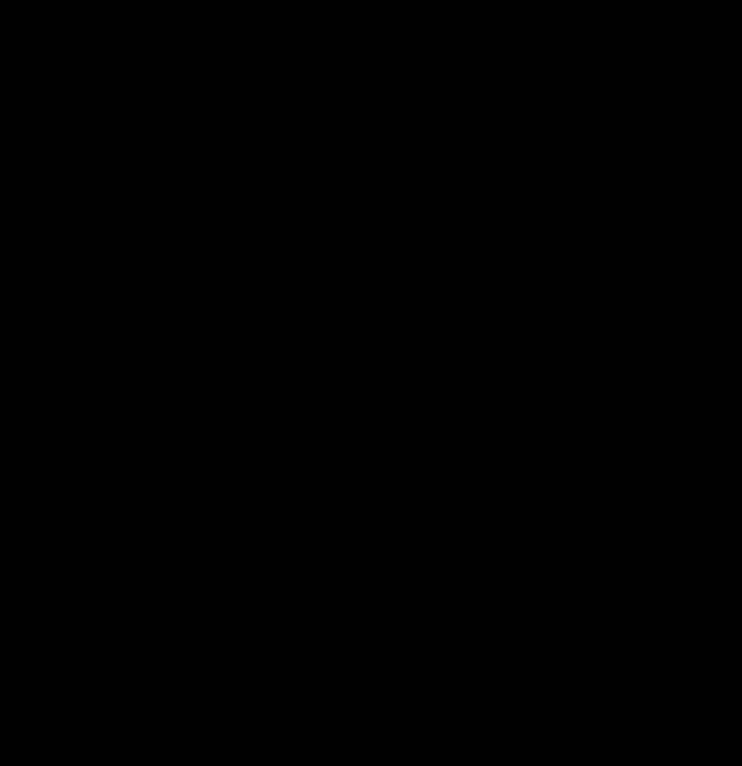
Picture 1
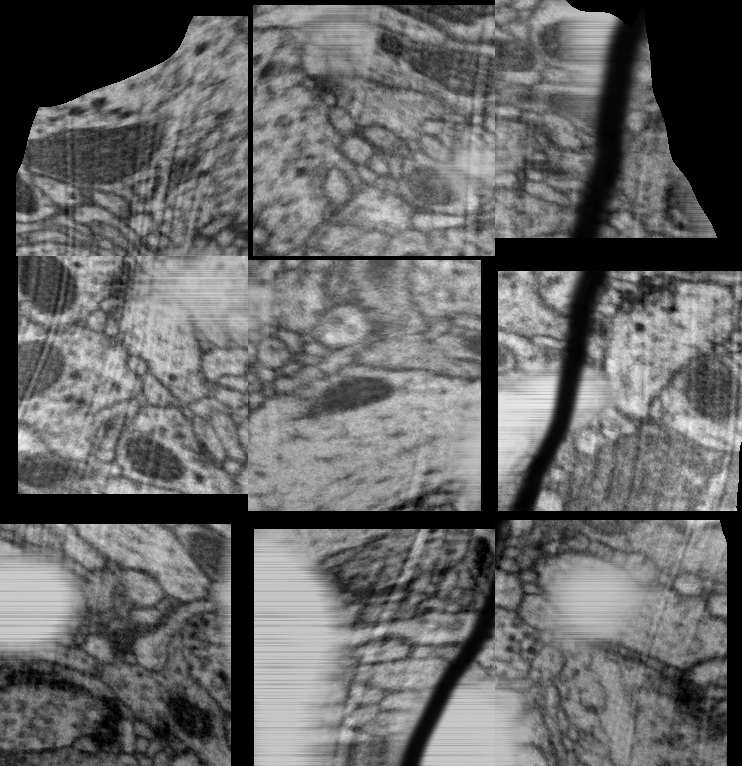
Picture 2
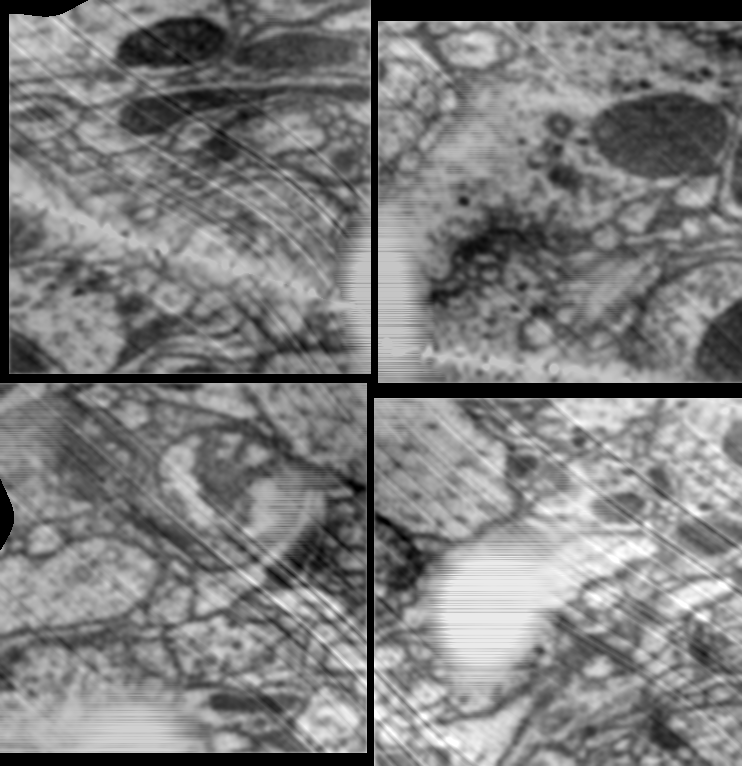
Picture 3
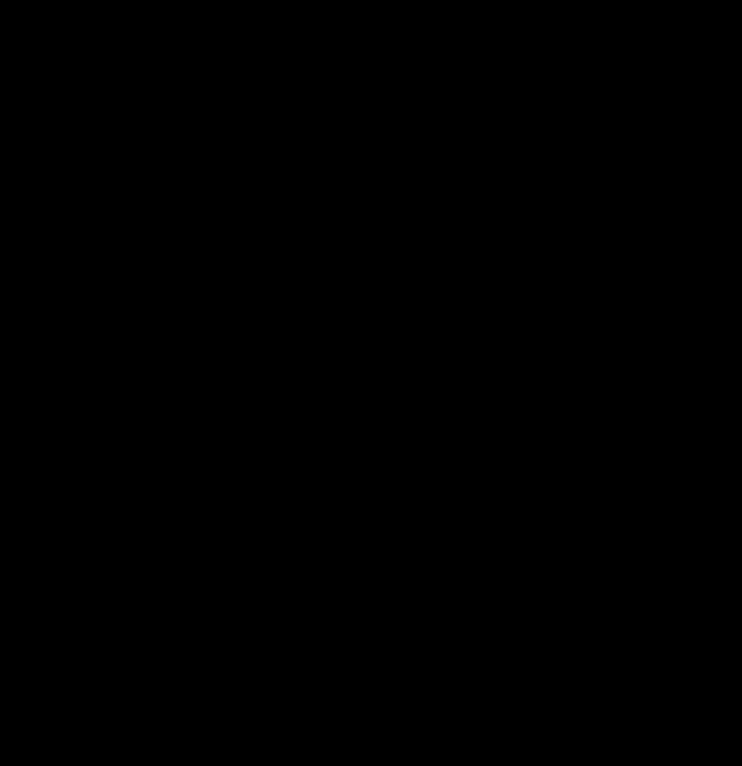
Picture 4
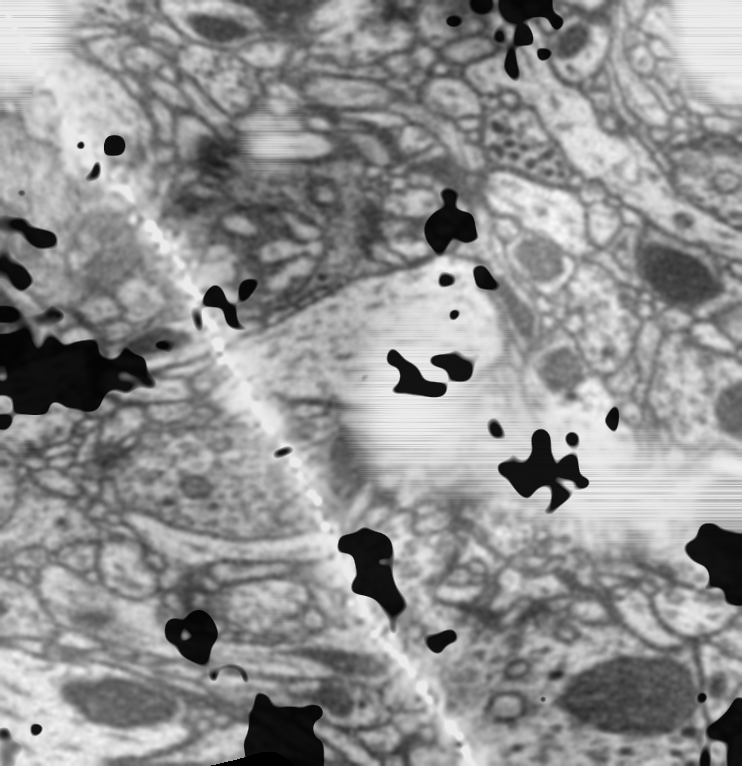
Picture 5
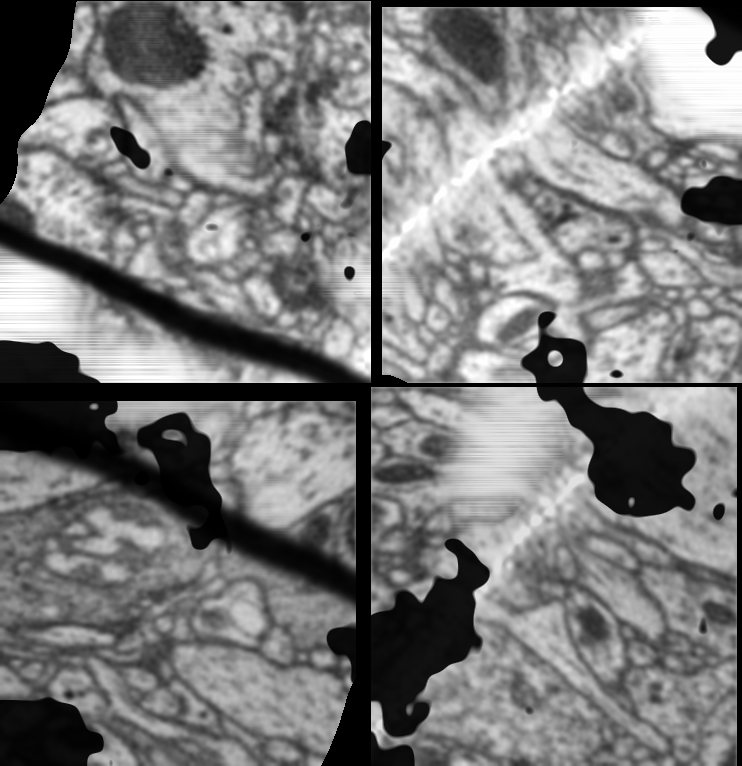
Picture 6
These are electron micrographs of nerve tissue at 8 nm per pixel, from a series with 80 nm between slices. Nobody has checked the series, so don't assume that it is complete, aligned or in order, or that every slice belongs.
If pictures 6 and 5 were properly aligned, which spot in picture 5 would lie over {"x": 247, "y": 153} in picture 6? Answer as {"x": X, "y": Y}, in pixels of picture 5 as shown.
{"x": 523, "y": 618}

